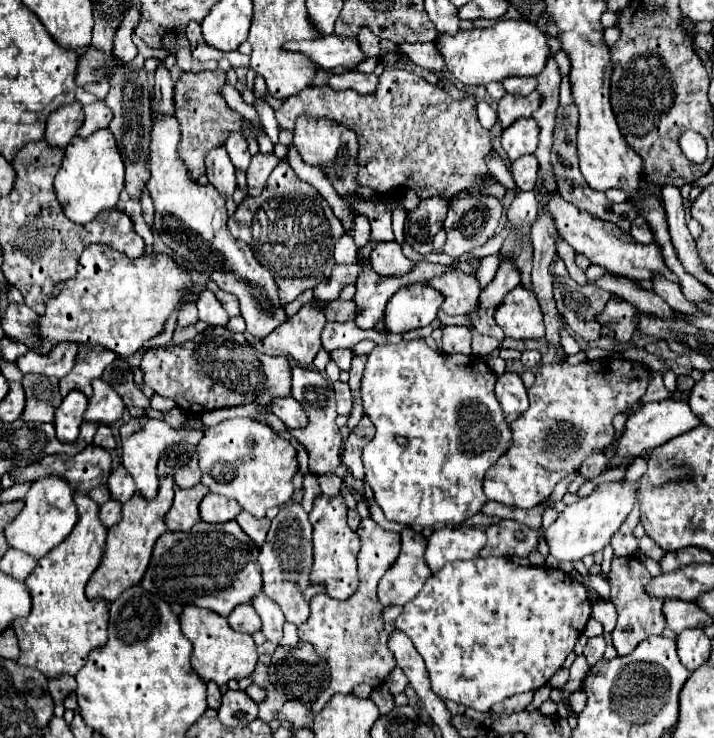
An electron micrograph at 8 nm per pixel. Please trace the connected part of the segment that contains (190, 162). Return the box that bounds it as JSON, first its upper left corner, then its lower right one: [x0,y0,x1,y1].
[174,70,242,180]

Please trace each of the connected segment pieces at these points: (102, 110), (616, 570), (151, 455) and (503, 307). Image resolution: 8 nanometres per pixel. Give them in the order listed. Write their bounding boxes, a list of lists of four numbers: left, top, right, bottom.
[[78,100,112,138],[608,556,666,654],[120,418,202,500],[496,286,544,340]]

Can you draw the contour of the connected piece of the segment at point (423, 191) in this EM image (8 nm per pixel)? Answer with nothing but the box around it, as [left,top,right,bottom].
[276,70,494,198]

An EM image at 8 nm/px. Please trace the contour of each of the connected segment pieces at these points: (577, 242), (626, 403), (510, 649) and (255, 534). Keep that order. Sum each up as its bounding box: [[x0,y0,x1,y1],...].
[[546,192,678,282],[484,358,650,508],[396,558,590,712],[236,512,270,546]]

